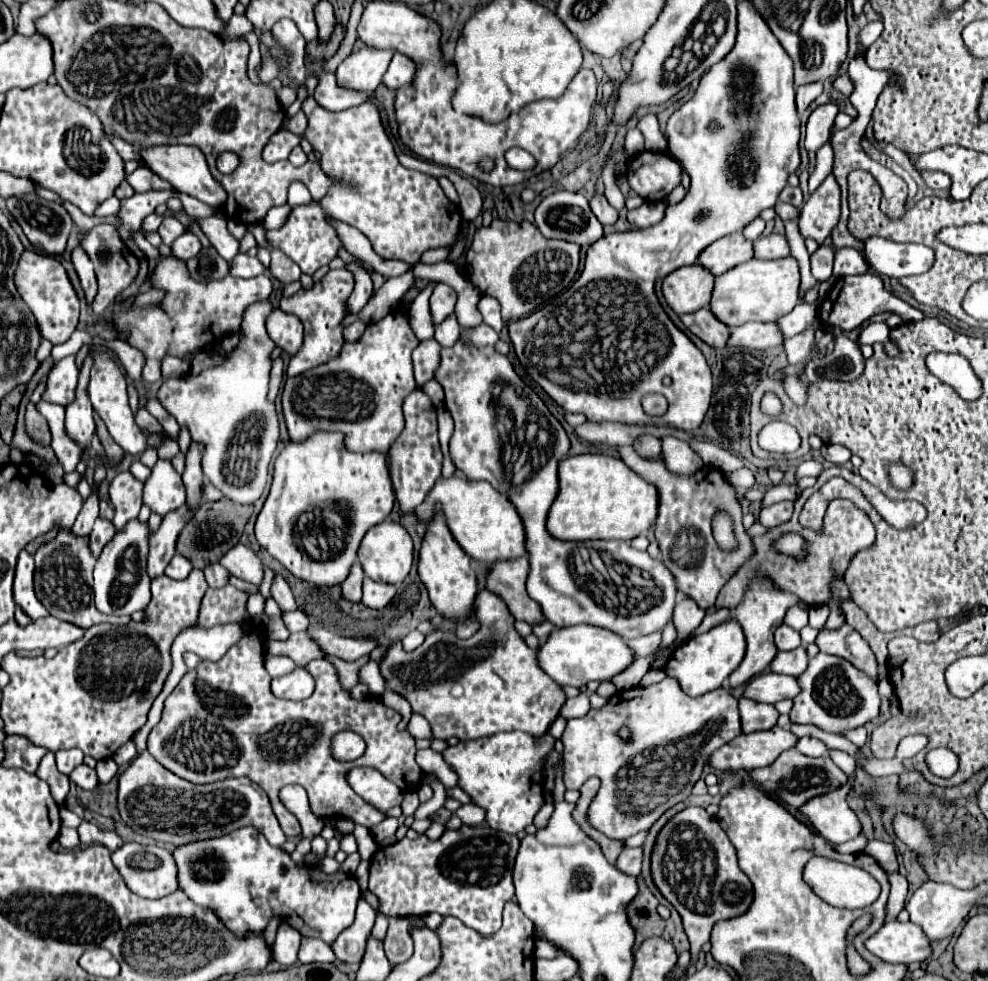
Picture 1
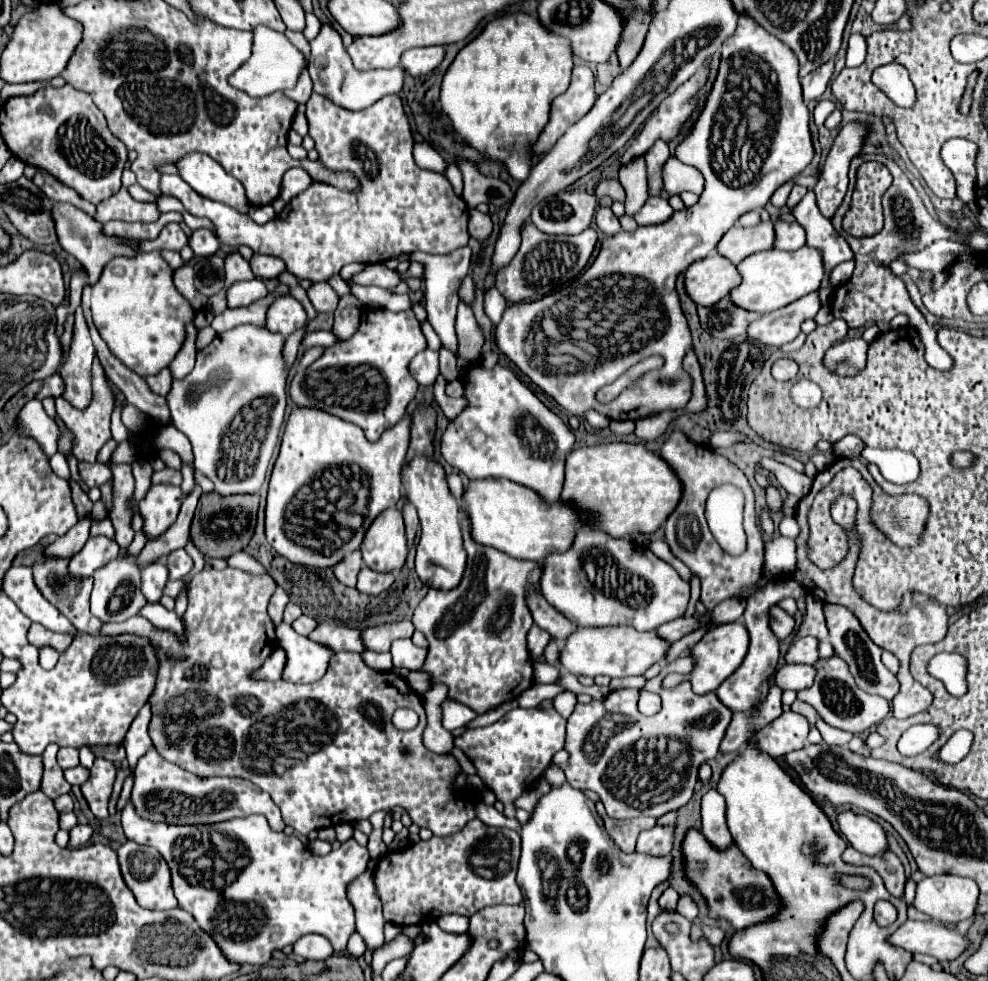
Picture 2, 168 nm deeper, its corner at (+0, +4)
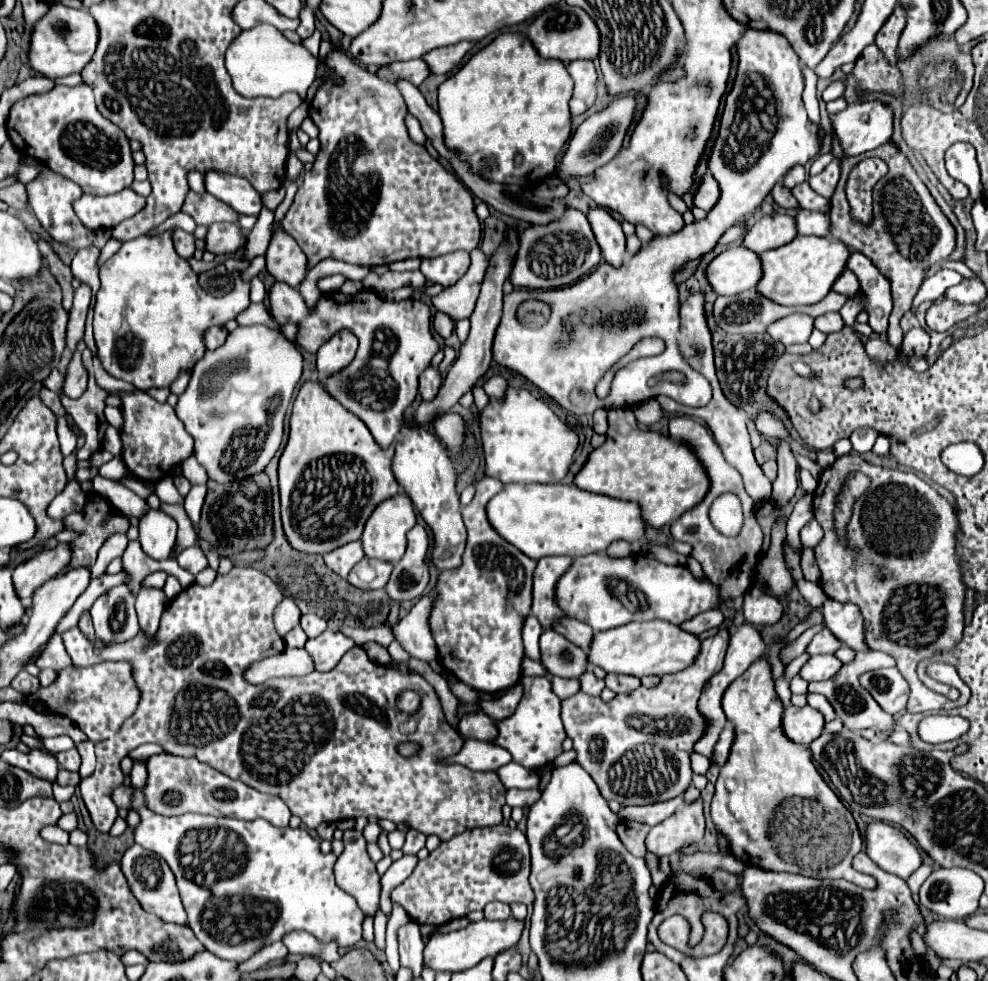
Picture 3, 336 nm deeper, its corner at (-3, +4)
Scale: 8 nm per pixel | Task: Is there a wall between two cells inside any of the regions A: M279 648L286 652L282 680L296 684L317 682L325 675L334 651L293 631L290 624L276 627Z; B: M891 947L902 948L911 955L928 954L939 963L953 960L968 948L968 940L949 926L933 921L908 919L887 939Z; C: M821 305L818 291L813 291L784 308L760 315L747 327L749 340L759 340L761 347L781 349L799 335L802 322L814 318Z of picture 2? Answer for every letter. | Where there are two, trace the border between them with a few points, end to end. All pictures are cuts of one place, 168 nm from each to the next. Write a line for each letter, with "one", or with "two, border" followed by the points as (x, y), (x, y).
A: one
B: one
C: one

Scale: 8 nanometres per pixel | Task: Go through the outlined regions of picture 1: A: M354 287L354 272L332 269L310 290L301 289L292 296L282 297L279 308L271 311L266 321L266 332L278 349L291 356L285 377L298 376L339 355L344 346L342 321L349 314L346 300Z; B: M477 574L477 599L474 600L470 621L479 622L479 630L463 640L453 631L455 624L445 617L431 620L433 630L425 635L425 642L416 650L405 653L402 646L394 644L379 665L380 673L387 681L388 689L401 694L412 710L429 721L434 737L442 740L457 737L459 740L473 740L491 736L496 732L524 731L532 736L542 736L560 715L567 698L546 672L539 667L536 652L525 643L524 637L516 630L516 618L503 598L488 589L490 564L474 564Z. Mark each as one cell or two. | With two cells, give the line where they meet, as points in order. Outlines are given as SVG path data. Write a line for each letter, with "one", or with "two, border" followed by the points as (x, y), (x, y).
A: two, border (278, 308), (294, 314), (303, 326), (303, 341), (296, 353), (291, 357)
B: one

